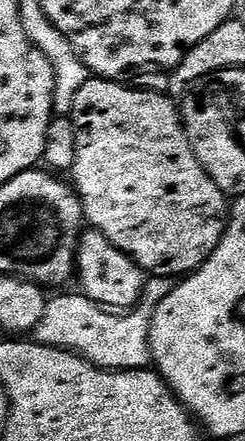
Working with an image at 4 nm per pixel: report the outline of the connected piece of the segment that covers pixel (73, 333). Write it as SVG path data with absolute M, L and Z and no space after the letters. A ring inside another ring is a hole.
M151 276L144 283L143 299L130 310L108 310L95 304L82 294L75 296L52 295L45 306L45 318L37 322L33 339L37 344L50 348L66 348L68 352L82 356L98 368L110 368L124 372L138 368L150 369L151 316L155 307L171 293L172 281L165 276Z

